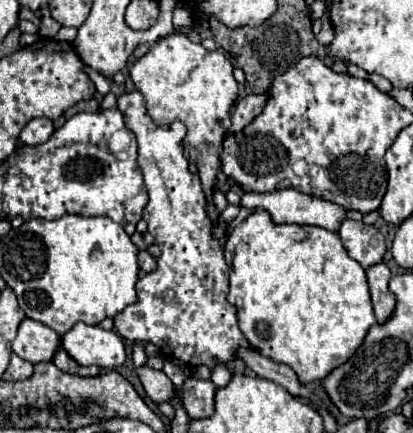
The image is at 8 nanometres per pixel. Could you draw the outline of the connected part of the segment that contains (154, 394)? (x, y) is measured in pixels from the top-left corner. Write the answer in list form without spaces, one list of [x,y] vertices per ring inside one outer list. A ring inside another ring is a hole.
[[[144,364],[144,366],[136,368],[136,372],[138,372],[138,378],[152,402],[158,404],[158,402],[168,402],[172,398],[174,384],[162,370],[154,370]]]

